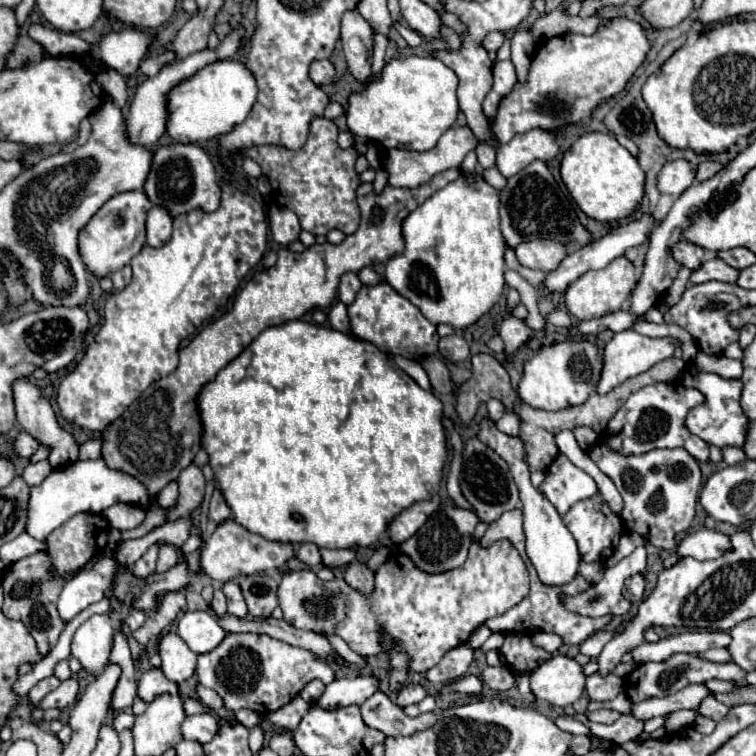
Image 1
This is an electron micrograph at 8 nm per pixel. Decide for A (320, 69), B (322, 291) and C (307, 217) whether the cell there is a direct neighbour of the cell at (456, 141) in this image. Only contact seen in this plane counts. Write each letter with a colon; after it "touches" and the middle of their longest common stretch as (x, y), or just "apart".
A: apart
B: touches (425, 182)
C: apart

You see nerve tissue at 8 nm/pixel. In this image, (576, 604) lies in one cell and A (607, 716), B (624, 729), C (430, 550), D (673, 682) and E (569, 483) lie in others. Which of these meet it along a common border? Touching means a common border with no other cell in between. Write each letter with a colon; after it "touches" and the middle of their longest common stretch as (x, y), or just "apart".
A: apart
B: apart
C: apart
D: apart
E: apart

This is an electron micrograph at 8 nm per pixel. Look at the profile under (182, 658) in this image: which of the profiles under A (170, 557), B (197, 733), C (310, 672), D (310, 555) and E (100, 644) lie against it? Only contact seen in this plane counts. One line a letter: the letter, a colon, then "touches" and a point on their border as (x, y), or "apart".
A: apart
B: apart
C: touches (195, 663)
D: apart
E: apart

